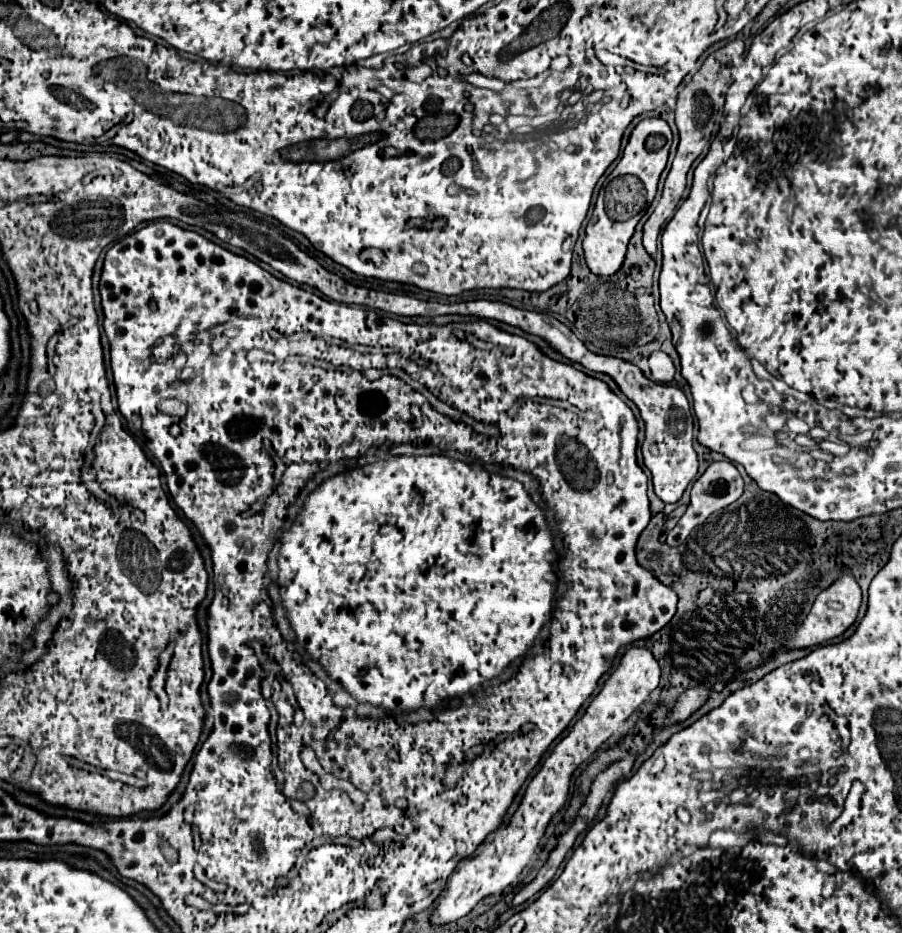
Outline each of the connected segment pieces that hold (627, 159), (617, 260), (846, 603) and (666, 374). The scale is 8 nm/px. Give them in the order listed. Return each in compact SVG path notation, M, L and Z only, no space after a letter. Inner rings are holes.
M642 119L634 127L628 145L622 152L622 159L616 165L616 169L610 173L609 178L614 179L616 175L626 175L626 173L636 175L646 185L648 201L653 201L660 173L664 171L668 161L670 143L672 143L672 131L664 119ZM652 133L660 133L666 137L666 145L660 151L648 151L644 145L646 137Z
M604 187L600 190L592 213L592 219L586 227L584 237L584 257L592 273L596 275L614 275L626 255L626 245L634 233L636 223L642 213L634 215L628 221L614 221L606 215L604 203Z
M842 569L838 579L830 587L826 587L824 591L818 593L818 597L816 597L816 601L812 605L812 611L804 619L804 625L788 641L788 645L792 649L814 647L814 645L820 645L820 643L824 643L828 639L834 639L834 637L842 635L854 623L854 619L858 615L858 609L860 609L860 601L862 601L862 591L860 591L860 585L858 585L856 577L848 569Z
M654 351L648 359L650 363L650 371L652 371L652 379L658 383L670 383L676 375L676 367L672 363L672 357L666 355L664 351Z

